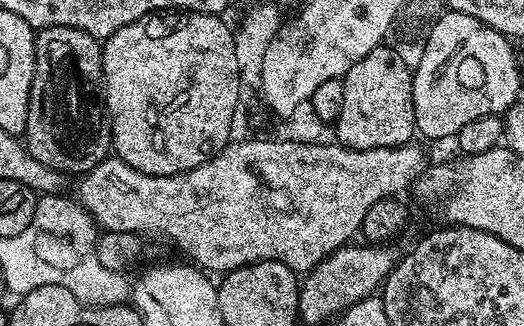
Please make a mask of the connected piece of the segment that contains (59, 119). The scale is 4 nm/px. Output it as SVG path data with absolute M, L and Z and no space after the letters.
M44 27L35 36L35 72L29 93L25 146L41 165L71 177L91 171L112 150L111 120L102 112L103 48L100 40L72 27Z

